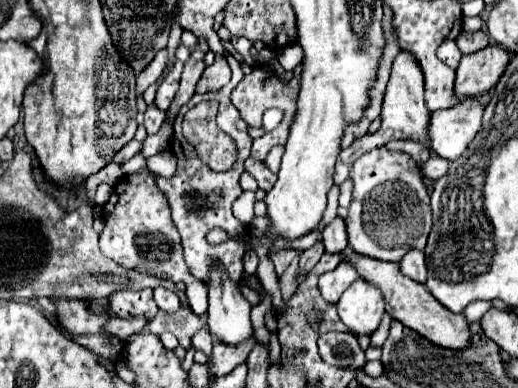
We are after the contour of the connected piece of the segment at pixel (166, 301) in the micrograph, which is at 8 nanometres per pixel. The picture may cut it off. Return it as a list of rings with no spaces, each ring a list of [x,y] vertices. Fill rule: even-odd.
[[[163,286],[153,290],[153,298],[155,298],[155,304],[159,306],[159,310],[163,310],[163,312],[175,312],[181,306],[179,296],[173,290],[167,290]]]

